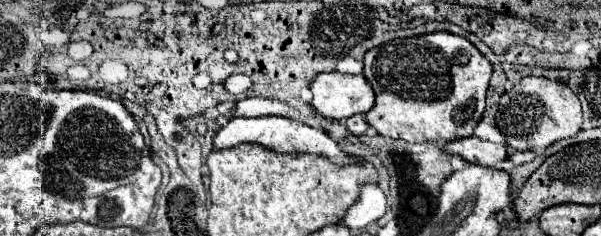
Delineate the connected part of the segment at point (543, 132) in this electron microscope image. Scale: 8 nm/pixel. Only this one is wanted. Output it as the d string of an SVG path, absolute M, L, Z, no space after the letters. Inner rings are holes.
M524 77L508 93L500 97L496 127L506 137L506 143L518 151L542 151L548 145L574 137L582 125L580 99L560 81L546 77Z

